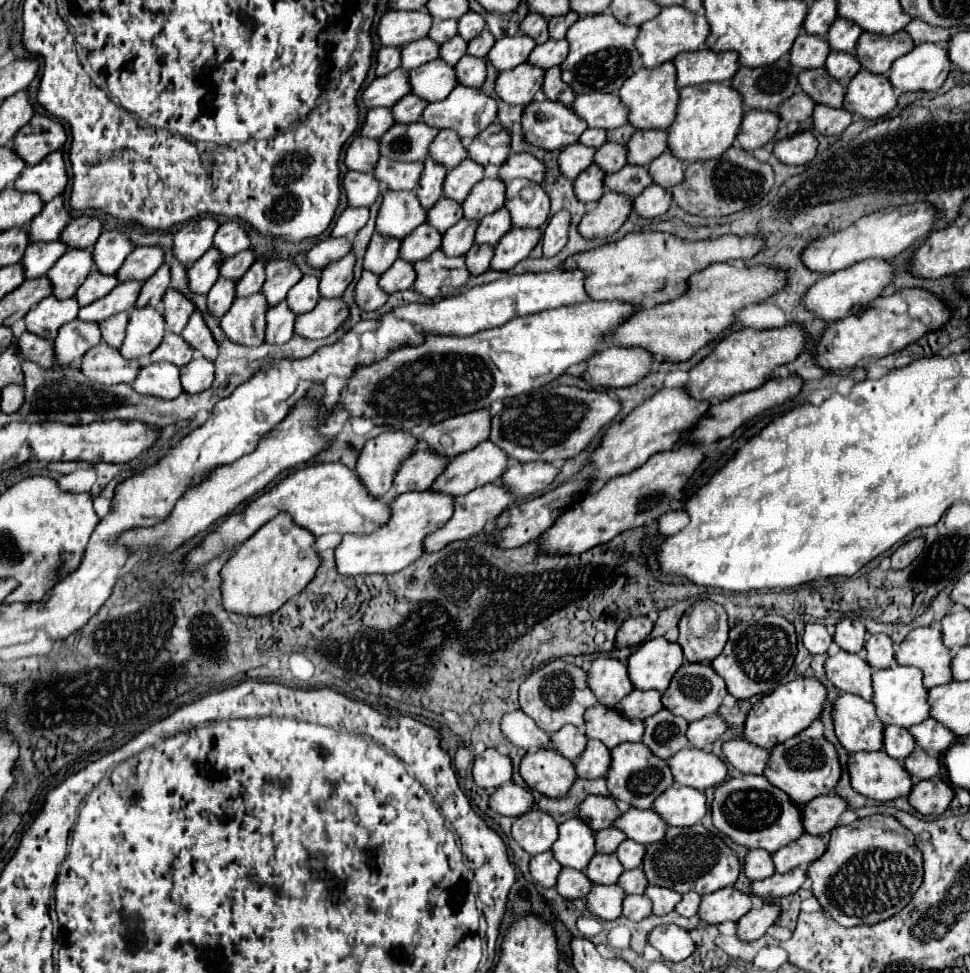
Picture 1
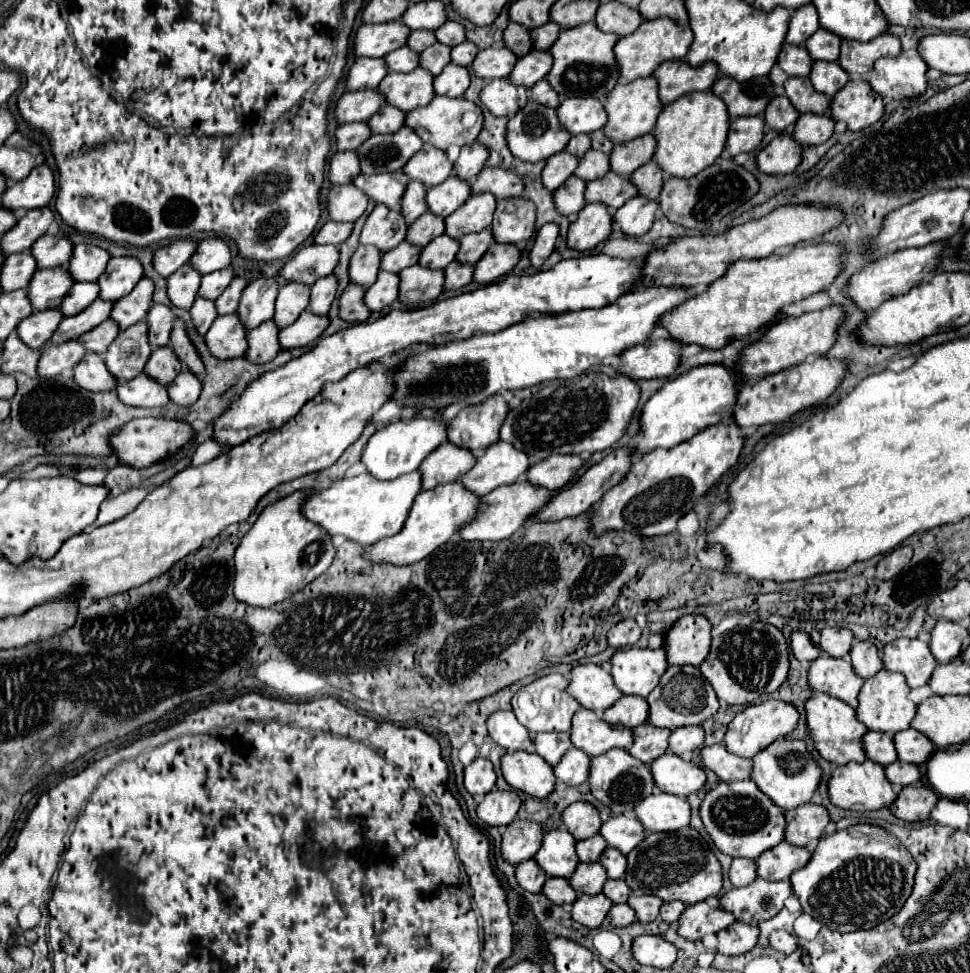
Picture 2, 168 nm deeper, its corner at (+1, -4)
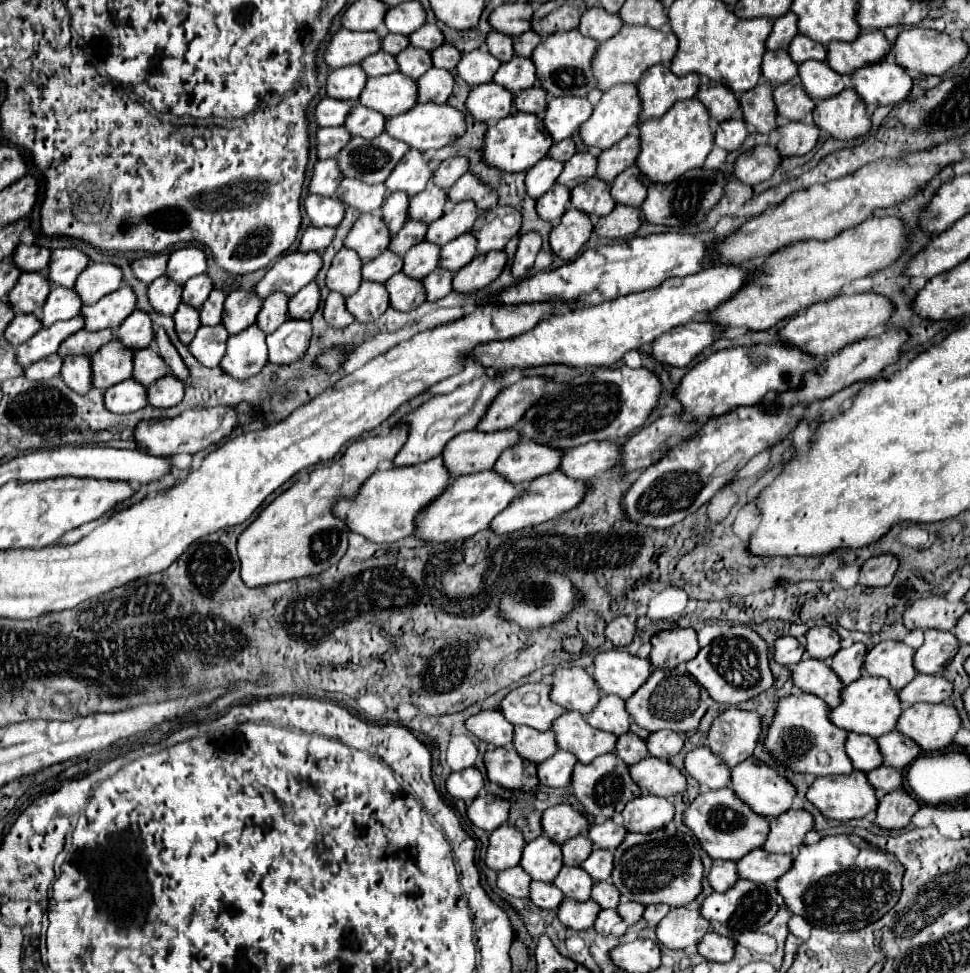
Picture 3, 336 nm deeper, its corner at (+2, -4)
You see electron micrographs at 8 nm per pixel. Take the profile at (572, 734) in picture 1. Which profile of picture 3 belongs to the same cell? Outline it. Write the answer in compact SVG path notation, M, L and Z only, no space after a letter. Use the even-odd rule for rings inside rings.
M523 725L515 727L513 747L523 759L531 763L543 763L559 749L555 743L553 731L541 733L541 731L535 731L533 727L523 727Z

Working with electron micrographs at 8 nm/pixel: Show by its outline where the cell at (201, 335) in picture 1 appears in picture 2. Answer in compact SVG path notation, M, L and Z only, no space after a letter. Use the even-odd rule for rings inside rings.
M176 319L176 321L174 321L172 335L170 335L170 345L174 347L178 359L180 359L182 363L186 363L188 369L190 369L194 375L198 375L200 379L206 377L206 367L204 367L204 363L202 363L202 359L200 359L198 349L194 347L194 343L192 343L190 337L188 337L186 325L184 325L182 319Z

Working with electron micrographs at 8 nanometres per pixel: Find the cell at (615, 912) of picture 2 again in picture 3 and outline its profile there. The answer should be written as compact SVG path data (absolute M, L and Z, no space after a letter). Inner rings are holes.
M603 909L603 911L599 911L593 929L597 933L601 933L601 935L607 935L607 933L611 933L613 925L617 925L619 921L621 921L621 917L619 917L619 913L615 909Z

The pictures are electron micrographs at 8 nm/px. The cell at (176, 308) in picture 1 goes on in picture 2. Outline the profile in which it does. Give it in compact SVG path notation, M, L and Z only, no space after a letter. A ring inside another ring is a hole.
M152 305L146 315L150 327L150 343L152 345L168 345L168 335L172 331L172 323L176 315L166 305Z

